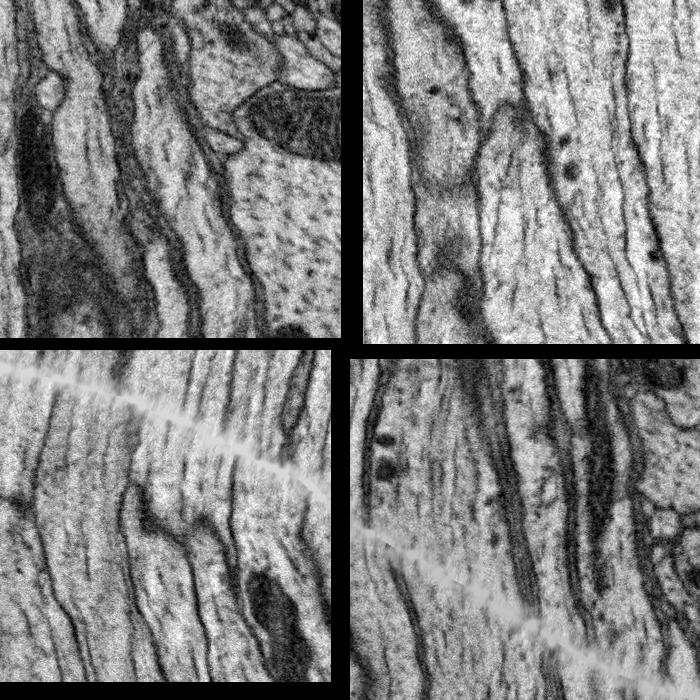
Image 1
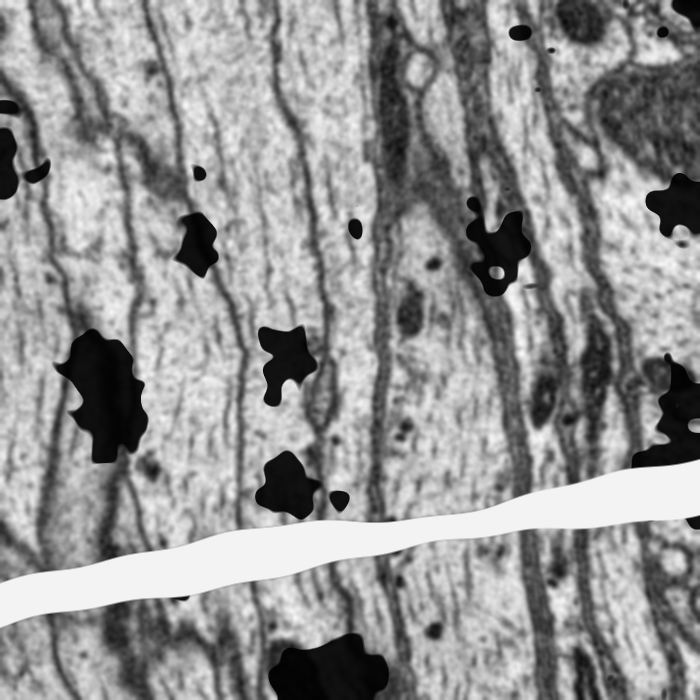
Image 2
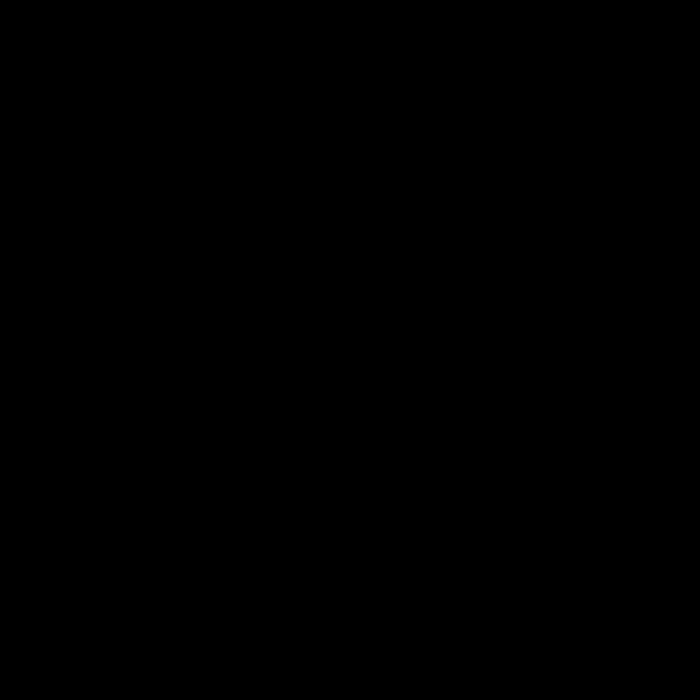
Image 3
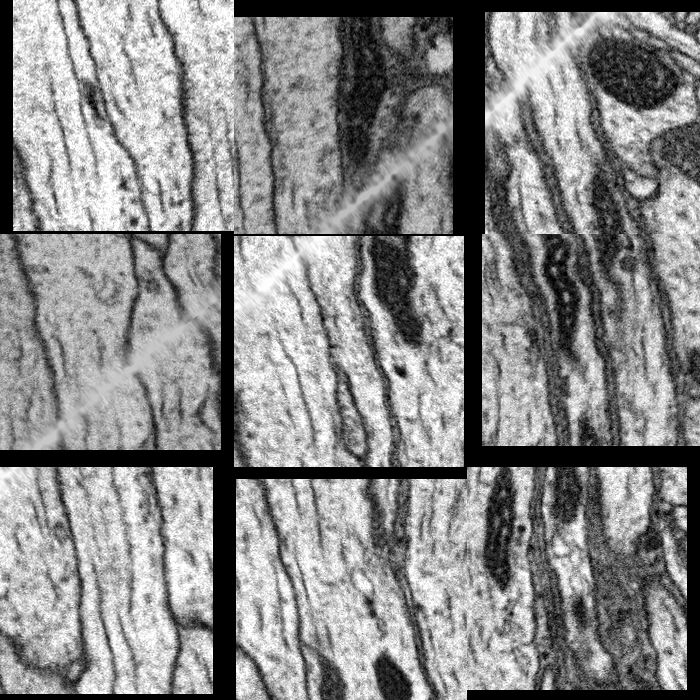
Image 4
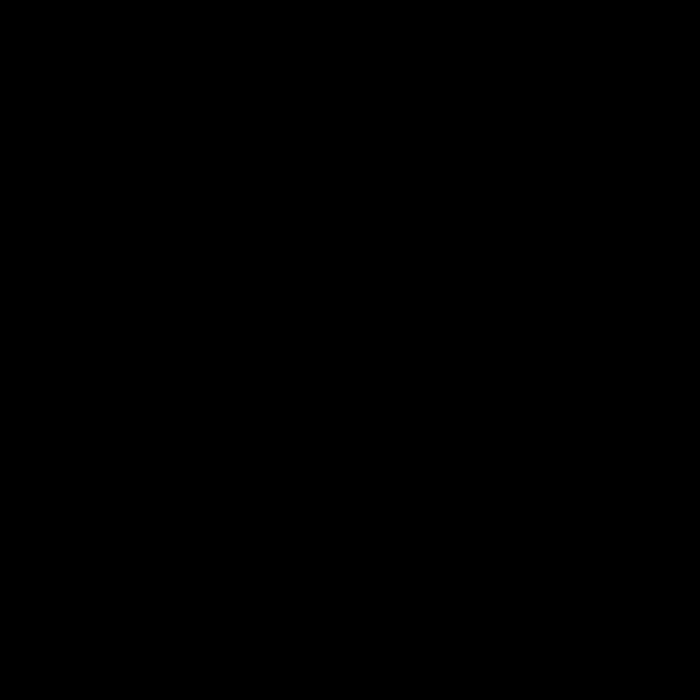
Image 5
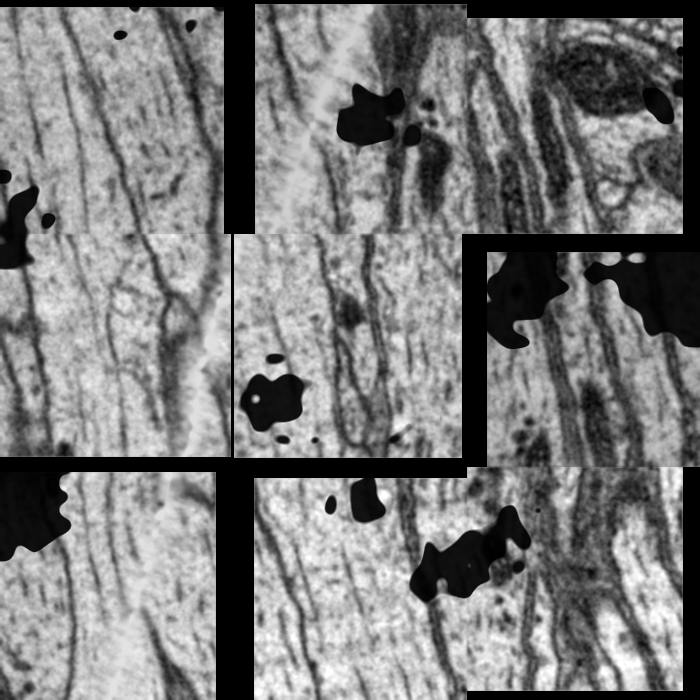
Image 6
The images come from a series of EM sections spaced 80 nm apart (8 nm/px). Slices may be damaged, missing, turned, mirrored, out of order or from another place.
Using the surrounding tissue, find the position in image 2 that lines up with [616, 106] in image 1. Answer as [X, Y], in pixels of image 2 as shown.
[263, 88]

